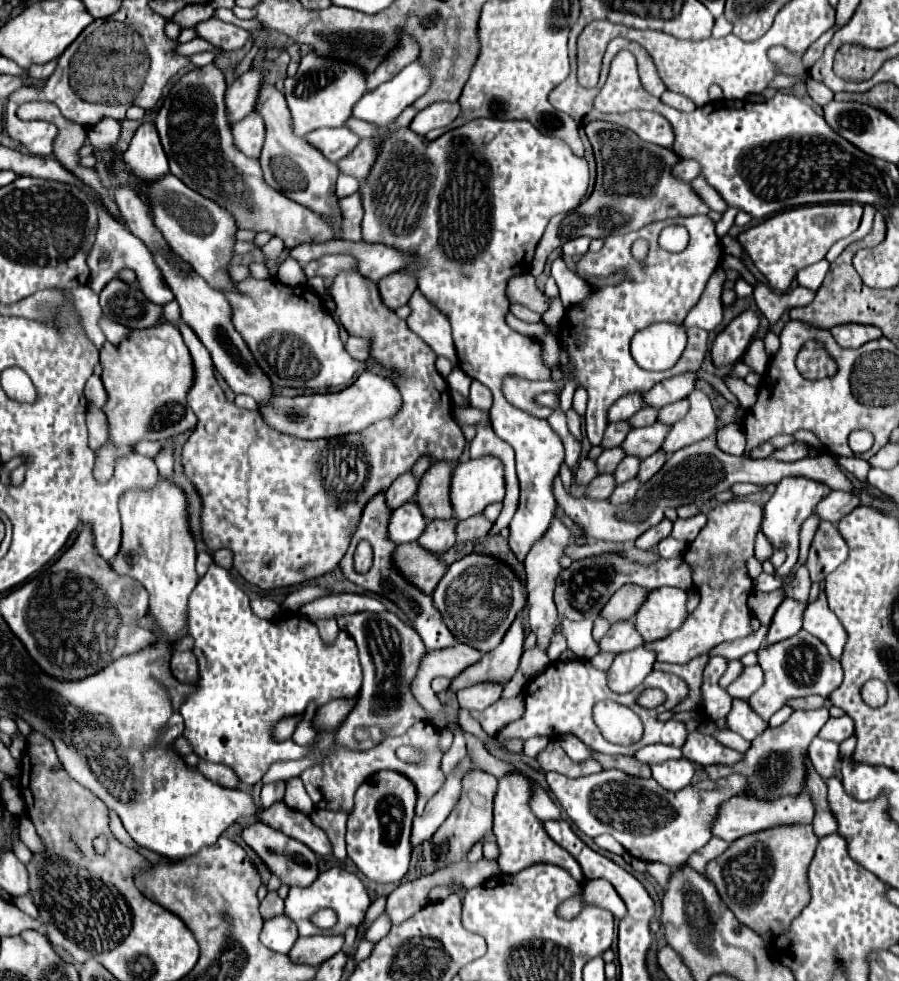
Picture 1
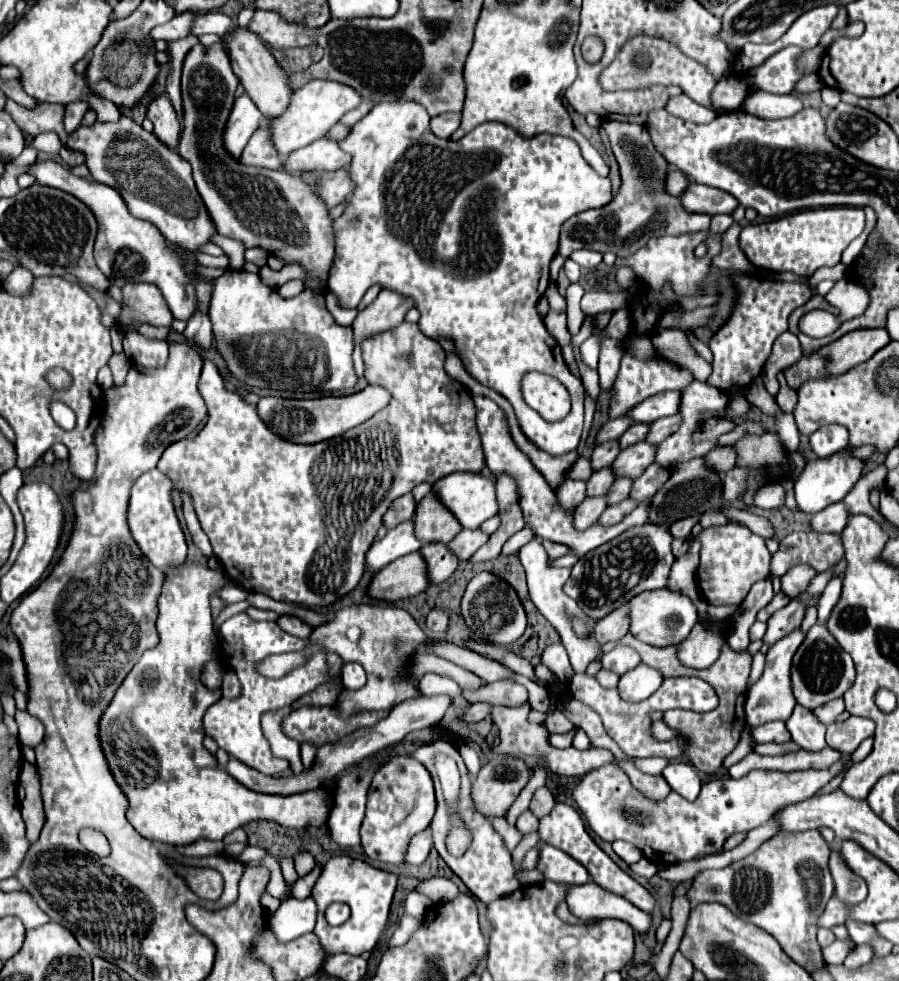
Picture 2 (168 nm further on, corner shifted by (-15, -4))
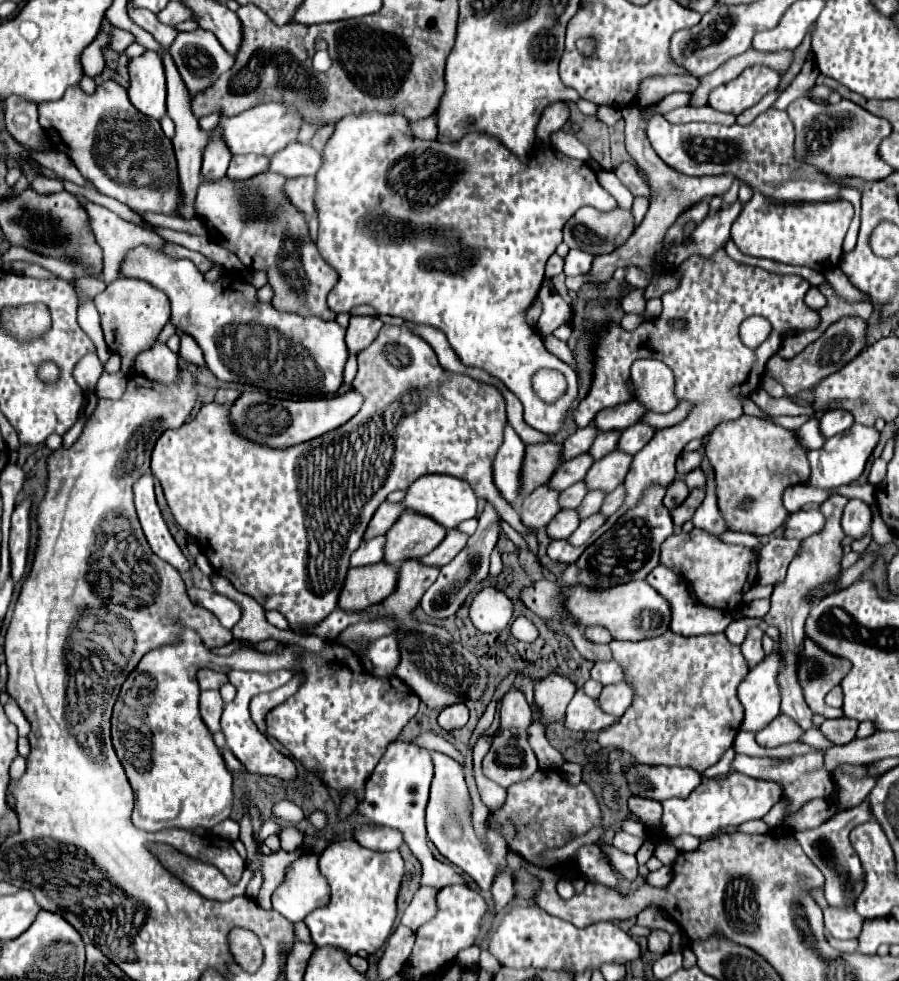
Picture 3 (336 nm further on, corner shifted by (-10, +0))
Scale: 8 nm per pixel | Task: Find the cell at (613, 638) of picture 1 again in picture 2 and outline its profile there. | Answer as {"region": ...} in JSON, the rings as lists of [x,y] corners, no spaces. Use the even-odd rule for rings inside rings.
{"region":[[[616,646],[612,652],[600,658],[600,664],[602,664],[602,670],[612,670],[618,676],[622,676],[628,670],[632,670],[636,664],[640,664],[640,656],[636,654],[636,650],[628,646]]]}

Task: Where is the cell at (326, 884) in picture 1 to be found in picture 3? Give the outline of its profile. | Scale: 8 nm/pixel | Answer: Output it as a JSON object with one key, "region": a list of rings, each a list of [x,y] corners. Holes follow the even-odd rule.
{"region":[[[335,840],[319,854],[319,870],[331,886],[331,902],[325,908],[313,910],[303,922],[307,924],[315,946],[335,946],[349,954],[365,950],[377,952],[387,936],[397,914],[397,892],[403,878],[403,858],[395,852],[375,852],[363,848],[355,840]]]}

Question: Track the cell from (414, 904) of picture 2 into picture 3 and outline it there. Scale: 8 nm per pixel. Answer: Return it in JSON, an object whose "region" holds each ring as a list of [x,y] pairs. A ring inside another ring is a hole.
{"region":[[[391,742],[387,746],[387,752],[375,766],[373,774],[369,776],[365,784],[365,796],[355,812],[375,826],[397,828],[403,834],[415,858],[421,862],[421,886],[431,886],[441,890],[449,884],[461,884],[463,878],[449,864],[435,860],[427,846],[425,806],[429,800],[431,778],[433,778],[433,762],[429,750],[419,748],[411,742]]]}

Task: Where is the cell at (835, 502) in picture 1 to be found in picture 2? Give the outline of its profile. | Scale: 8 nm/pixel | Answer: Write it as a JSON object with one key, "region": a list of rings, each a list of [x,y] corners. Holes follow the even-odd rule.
{"region":[[[836,502],[836,504],[820,510],[820,514],[814,514],[810,520],[810,528],[814,532],[840,534],[844,530],[844,526],[848,524],[848,518],[850,518],[848,508],[842,502]]]}

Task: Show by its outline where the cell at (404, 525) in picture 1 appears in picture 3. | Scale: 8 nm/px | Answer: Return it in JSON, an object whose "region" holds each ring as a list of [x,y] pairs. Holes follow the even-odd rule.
{"region":[[[385,536],[363,540],[361,546],[353,552],[351,566],[369,566],[369,564],[381,562],[383,560],[383,550],[385,550],[385,540],[387,540]]]}

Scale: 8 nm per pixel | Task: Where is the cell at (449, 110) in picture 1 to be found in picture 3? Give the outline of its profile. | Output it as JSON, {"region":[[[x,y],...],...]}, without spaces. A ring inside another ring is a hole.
{"region":[[[431,116],[431,118],[423,118],[423,120],[417,120],[417,122],[411,122],[411,130],[417,138],[423,138],[423,140],[435,140],[437,138],[437,118]]]}

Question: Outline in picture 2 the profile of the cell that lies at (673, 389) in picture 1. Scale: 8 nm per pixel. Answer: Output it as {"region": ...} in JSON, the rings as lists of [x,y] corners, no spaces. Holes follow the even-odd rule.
{"region":[[[664,392],[652,398],[646,398],[644,402],[640,402],[640,406],[634,406],[628,412],[628,418],[634,422],[652,424],[658,418],[676,414],[678,406],[680,406],[680,392]]]}

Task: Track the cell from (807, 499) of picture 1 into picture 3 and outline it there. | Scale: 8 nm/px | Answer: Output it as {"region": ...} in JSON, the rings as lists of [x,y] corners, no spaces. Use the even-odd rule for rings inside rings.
{"region":[[[853,424],[847,430],[847,434],[839,434],[835,438],[825,440],[825,444],[823,444],[821,450],[811,450],[807,454],[809,464],[811,464],[811,476],[807,478],[805,486],[833,490],[833,488],[839,488],[839,486],[855,482],[863,474],[865,462],[871,456],[871,452],[873,452],[873,448],[875,448],[877,442],[879,442],[879,432],[875,428],[859,426],[859,424]]]}

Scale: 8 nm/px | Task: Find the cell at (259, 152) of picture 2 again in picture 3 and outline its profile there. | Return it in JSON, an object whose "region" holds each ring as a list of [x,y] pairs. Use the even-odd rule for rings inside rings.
{"region":[[[237,154],[237,156],[233,156],[233,160],[229,164],[227,176],[229,178],[243,180],[243,178],[251,178],[255,174],[267,172],[267,170],[269,170],[269,158],[267,156],[259,156],[259,154]]]}

